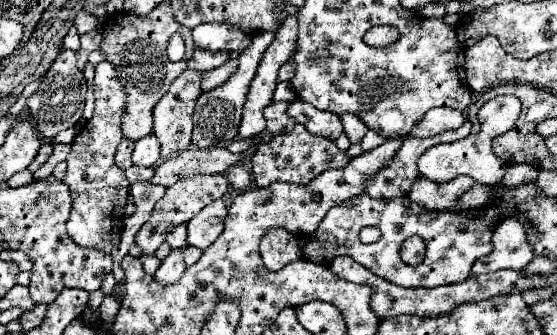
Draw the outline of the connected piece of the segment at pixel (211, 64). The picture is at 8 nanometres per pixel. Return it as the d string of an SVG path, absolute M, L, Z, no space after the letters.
M194 50L192 58L188 60L190 70L206 72L212 68L222 66L228 60L228 52L208 52L208 50Z

